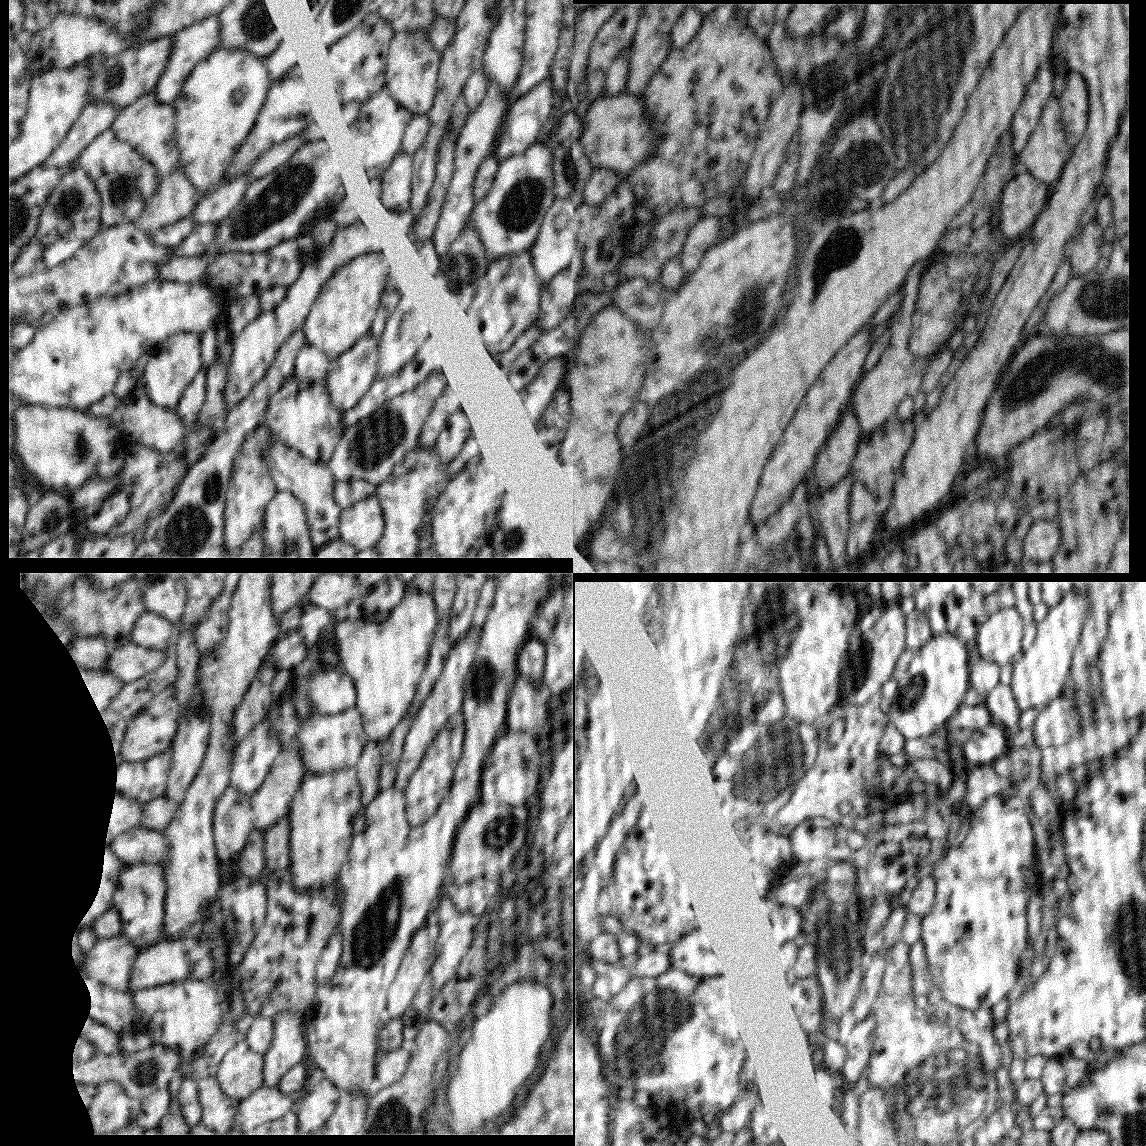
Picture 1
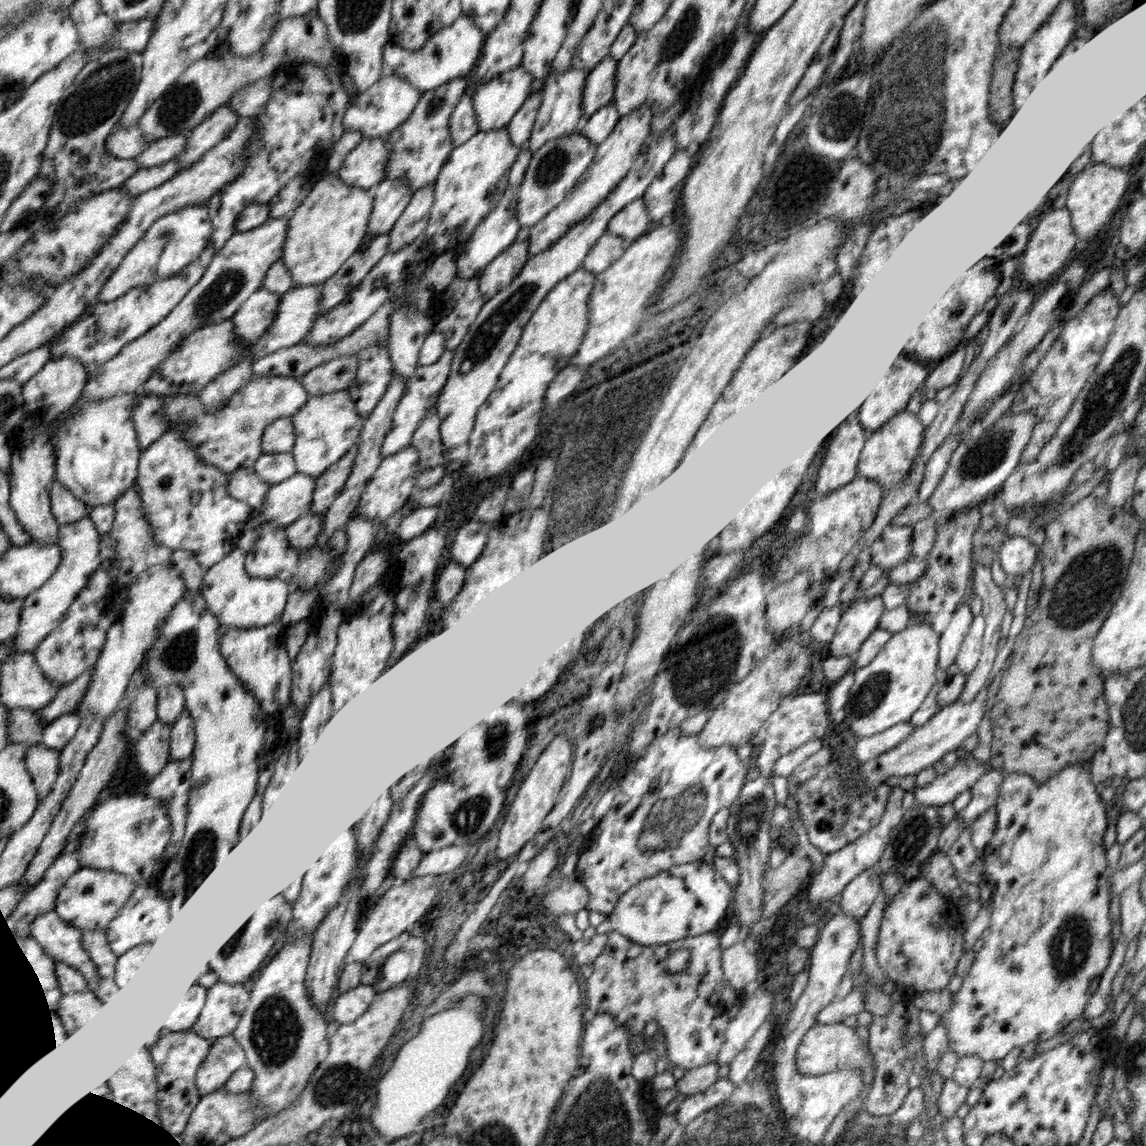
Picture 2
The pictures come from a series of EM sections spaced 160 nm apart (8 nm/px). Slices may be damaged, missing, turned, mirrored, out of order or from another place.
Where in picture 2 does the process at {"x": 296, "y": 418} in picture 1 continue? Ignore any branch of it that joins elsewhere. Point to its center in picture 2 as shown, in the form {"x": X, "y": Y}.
{"x": 258, "y": 315}

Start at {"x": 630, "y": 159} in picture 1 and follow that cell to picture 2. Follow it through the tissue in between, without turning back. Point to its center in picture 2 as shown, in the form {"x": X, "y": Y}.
{"x": 600, "y": 87}

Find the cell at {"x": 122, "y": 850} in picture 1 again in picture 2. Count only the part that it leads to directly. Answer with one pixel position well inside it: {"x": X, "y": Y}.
{"x": 23, "y": 729}

